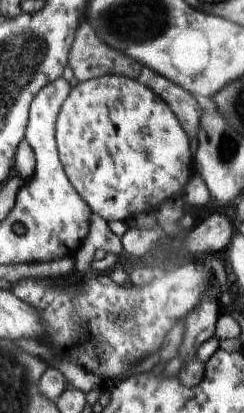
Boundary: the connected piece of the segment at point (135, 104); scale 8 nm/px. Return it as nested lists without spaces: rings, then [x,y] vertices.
[[[100,76],[71,88],[72,98],[59,110],[60,126],[55,126],[55,138],[60,138],[59,158],[68,166],[68,178],[76,182],[76,190],[84,194],[84,202],[104,220],[128,222],[140,212],[158,209],[166,200],[183,197],[184,186],[192,176],[192,152],[187,131],[172,107],[152,92],[148,86],[124,76]]]

